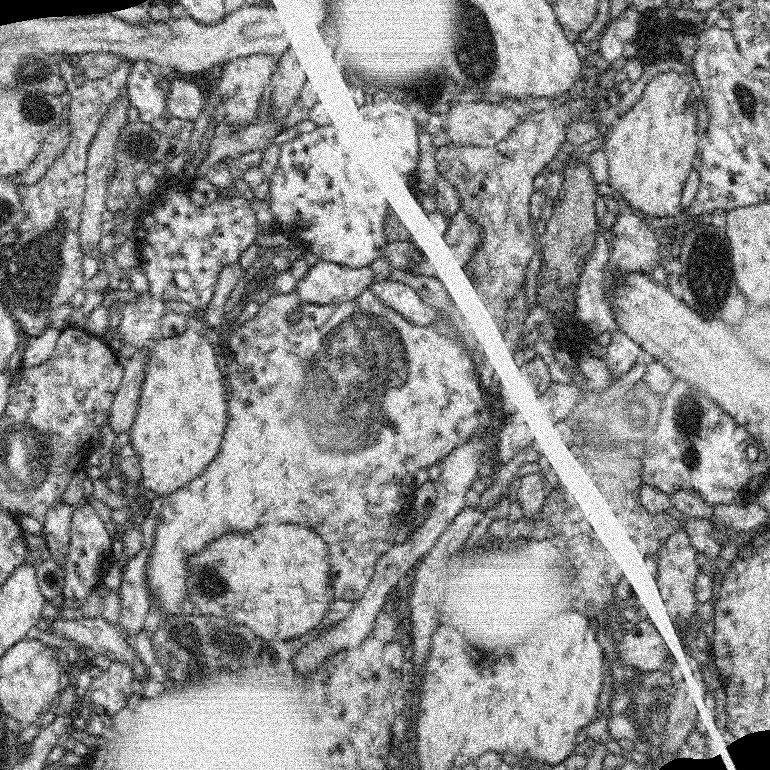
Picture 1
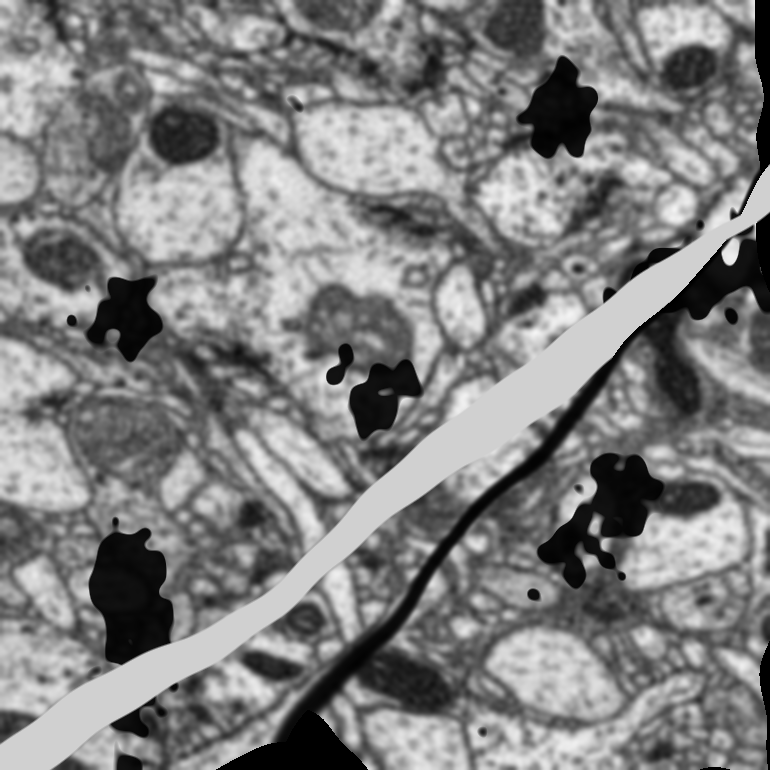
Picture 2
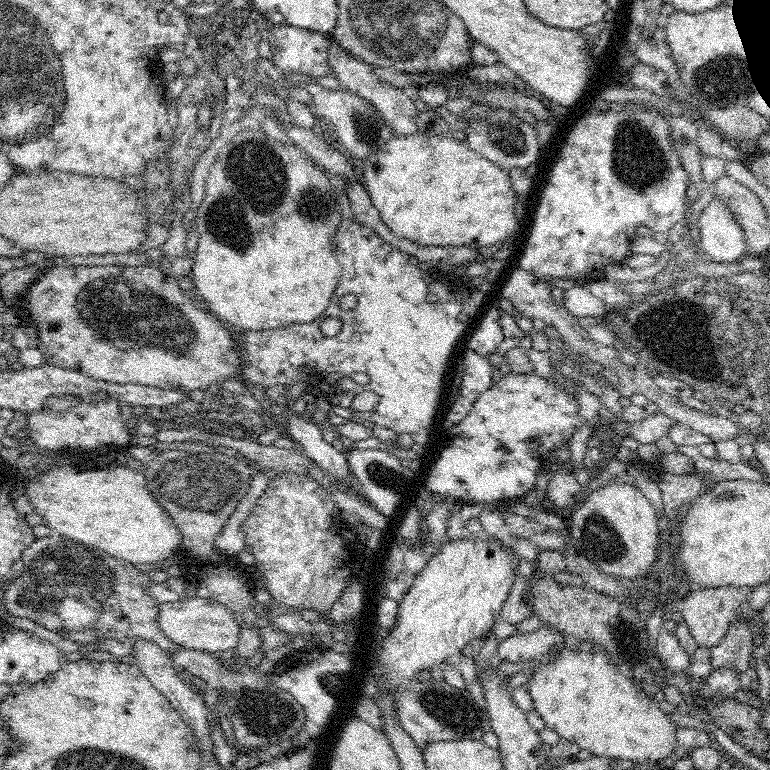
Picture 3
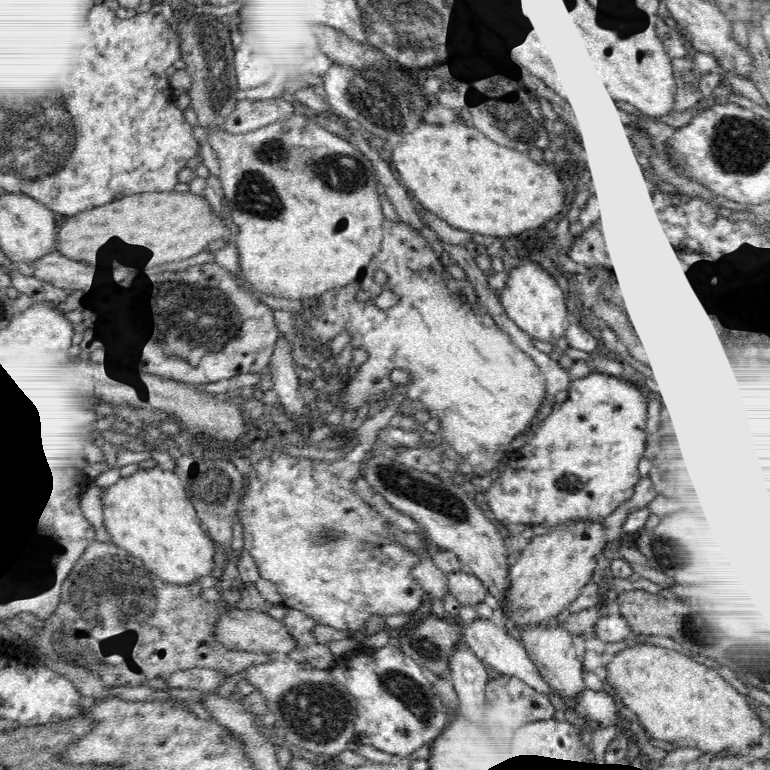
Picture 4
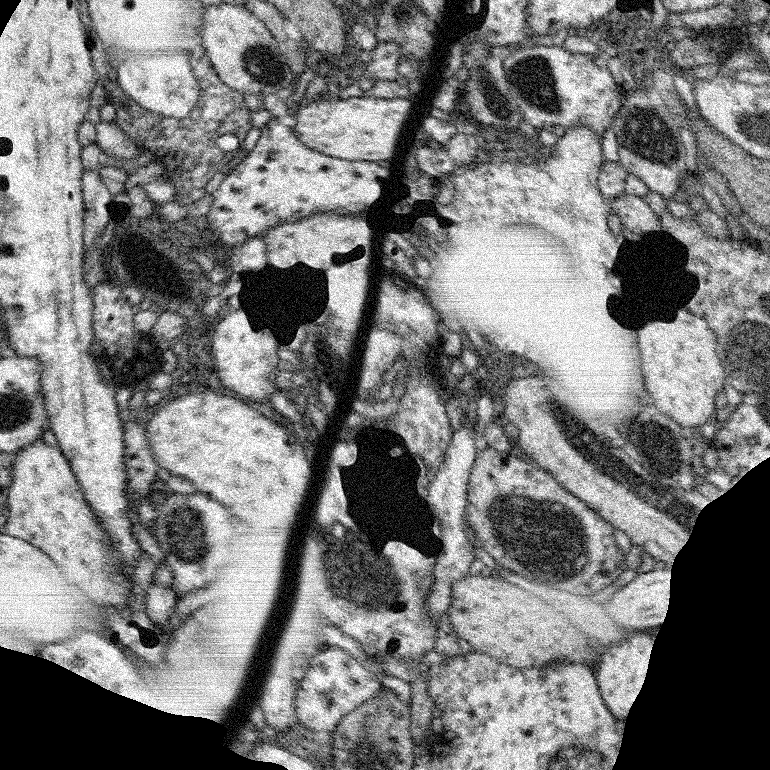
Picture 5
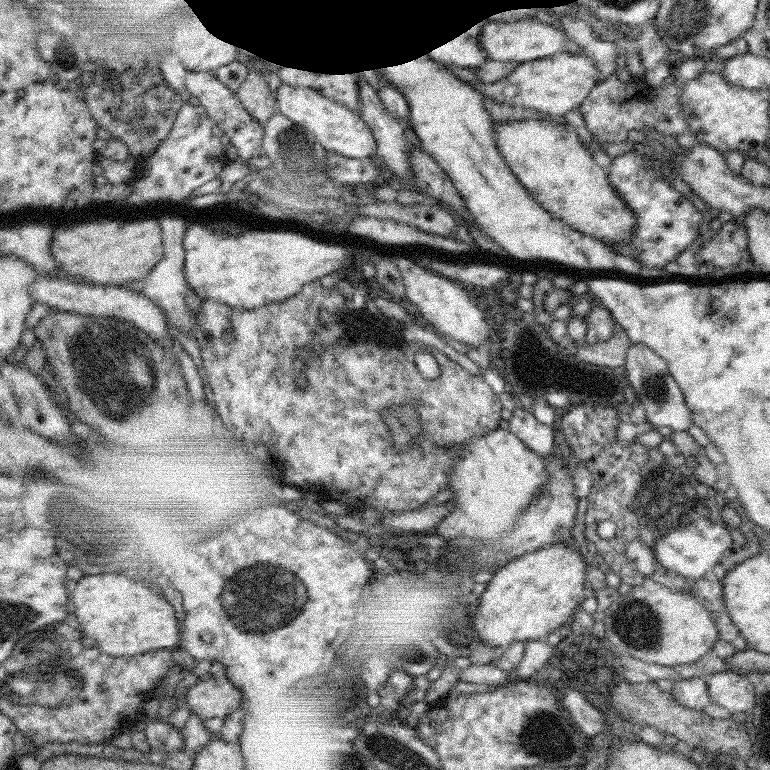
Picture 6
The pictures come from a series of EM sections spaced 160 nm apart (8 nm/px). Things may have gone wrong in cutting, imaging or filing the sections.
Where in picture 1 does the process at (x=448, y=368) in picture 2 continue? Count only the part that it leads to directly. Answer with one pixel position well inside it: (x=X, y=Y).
(x=404, y=299)

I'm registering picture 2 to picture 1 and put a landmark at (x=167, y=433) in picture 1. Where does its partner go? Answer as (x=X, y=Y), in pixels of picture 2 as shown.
(x=333, y=137)

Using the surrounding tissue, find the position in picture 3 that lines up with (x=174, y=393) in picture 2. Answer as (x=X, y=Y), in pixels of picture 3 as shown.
(x=253, y=440)

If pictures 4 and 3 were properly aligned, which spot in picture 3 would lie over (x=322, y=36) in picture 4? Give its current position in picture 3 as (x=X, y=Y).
(x=316, y=39)

